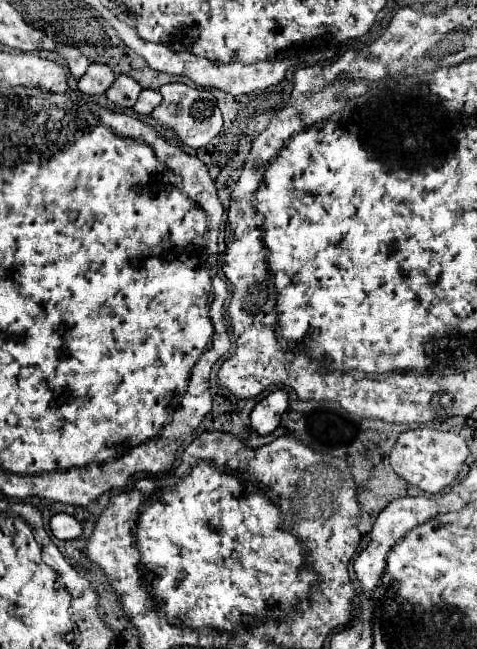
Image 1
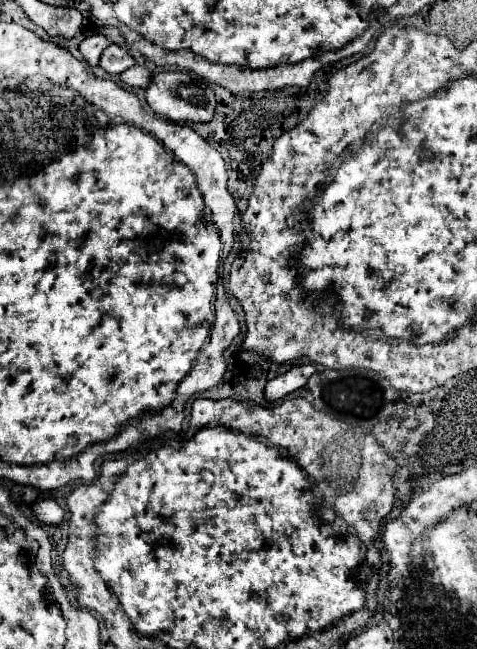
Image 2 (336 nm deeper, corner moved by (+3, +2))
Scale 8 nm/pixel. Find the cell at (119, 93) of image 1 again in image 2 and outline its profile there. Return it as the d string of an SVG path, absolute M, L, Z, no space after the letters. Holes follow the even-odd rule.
M114 43L108 45L108 47L104 49L102 57L100 57L100 67L102 67L104 71L112 73L112 75L120 75L122 71L130 69L132 65L136 65L134 57L132 57L126 49L122 49L122 47L114 45Z

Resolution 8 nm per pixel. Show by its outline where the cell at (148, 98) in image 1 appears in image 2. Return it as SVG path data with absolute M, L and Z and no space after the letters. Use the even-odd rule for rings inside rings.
M134 65L134 67L126 69L120 75L120 81L126 83L126 85L130 85L130 87L142 87L142 89L146 89L150 85L150 73L142 65Z

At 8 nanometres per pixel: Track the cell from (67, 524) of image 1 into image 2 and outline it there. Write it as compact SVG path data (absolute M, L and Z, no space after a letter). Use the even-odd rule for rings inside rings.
M52 499L36 501L36 503L32 505L32 513L34 513L40 521L44 521L44 523L48 523L48 525L60 525L62 519L64 519L64 509L62 509L56 501L52 501Z

